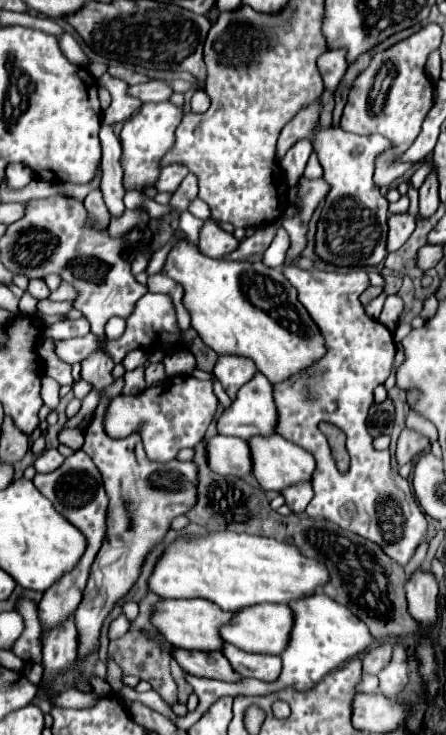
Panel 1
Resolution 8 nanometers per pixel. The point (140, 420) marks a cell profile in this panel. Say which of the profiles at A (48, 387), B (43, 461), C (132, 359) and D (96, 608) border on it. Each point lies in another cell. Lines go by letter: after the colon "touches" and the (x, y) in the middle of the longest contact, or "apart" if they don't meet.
A: apart
B: apart
C: apart
D: touches (129, 435)

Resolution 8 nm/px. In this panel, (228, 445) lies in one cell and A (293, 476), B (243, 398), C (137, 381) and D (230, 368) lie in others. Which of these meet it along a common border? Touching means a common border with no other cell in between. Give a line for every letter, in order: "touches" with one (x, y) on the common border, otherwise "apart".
A: touches (250, 457)
B: touches (233, 435)
C: apart
D: apart

